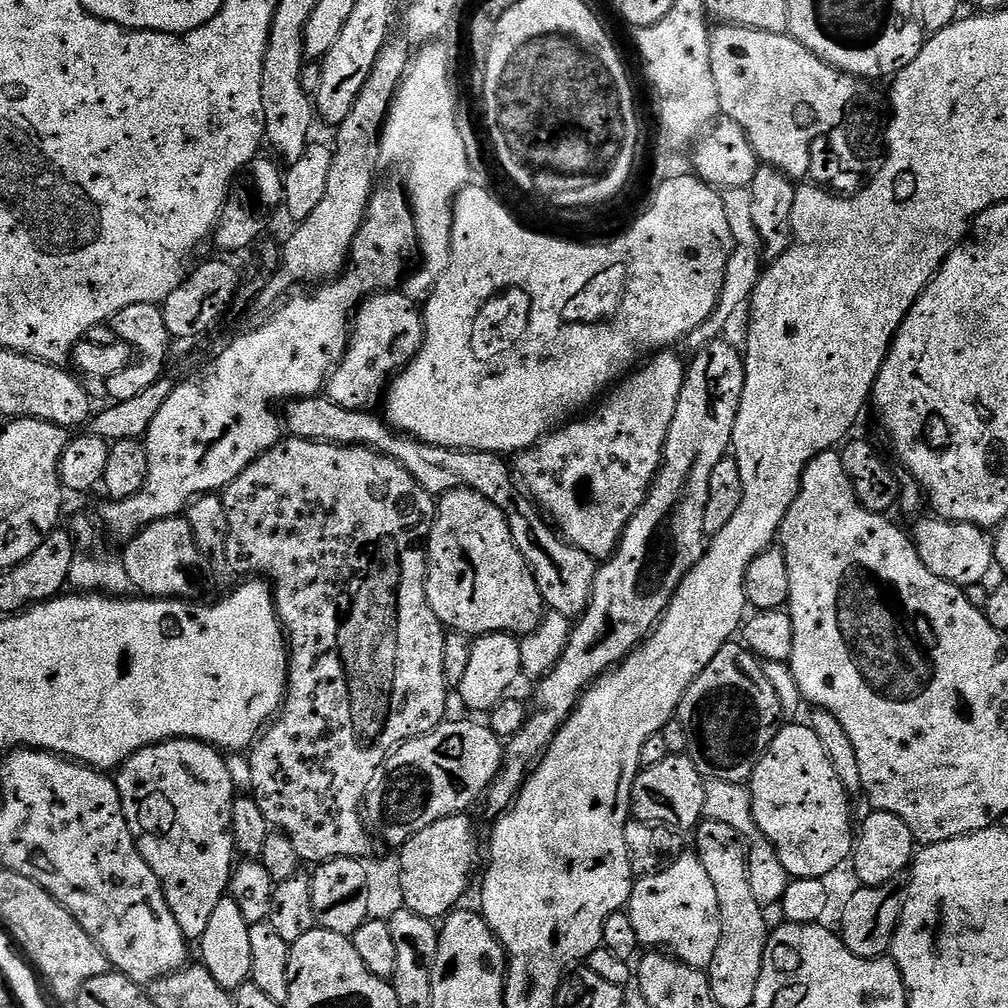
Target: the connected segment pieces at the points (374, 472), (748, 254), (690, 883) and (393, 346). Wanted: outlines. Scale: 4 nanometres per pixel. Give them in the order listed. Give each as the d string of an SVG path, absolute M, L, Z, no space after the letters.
M282 438L273 448L250 462L250 466L246 466L246 470L242 470L242 474L238 474L238 478L234 478L234 482L223 489L222 499L229 522L229 534L225 539L227 567L270 581L272 597L276 599L276 614L286 633L288 645L288 690L284 694L282 711L265 727L247 753L248 776L252 779L251 795L258 802L258 810L266 814L268 825L294 842L294 850L302 862L308 863L309 860L312 866L319 866L325 860L363 857L366 837L366 825L362 819L364 791L370 782L374 782L384 759L395 748L399 748L405 740L433 732L439 724L445 723L449 715L450 685L446 682L446 670L442 670L446 629L428 605L428 558L422 547L428 539L432 523L436 521L436 500L429 492L422 490L418 482L414 482L412 475L398 461L372 448L351 448L295 438Z
M726 188L722 192L724 198L724 209L726 210L726 222L730 222L730 234L732 235L733 250L726 266L726 278L722 286L722 294L718 298L718 306L698 330L691 334L691 343L702 346L711 343L716 338L716 329L727 329L728 319L747 305L752 299L752 292L756 289L756 284L762 275L762 245L758 226L754 226L752 211L752 193L747 188Z
M682 854L666 870L639 877L633 883L626 911L641 945L649 949L667 950L677 960L703 969L707 969L714 950L718 950L722 934L718 897L706 866L695 854Z
M389 290L368 297L356 309L348 349L328 377L327 400L355 412L375 409L381 403L388 385L415 360L424 345L424 317L416 304L403 291Z

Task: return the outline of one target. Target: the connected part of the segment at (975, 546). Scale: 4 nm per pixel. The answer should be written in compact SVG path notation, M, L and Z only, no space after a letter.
M920 518L910 528L912 543L918 550L918 558L938 578L956 584L967 590L971 584L984 584L996 564L996 545L993 537L987 531L973 524L963 524L953 520Z

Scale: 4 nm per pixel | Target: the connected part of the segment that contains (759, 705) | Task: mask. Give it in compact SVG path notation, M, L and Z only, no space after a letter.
M740 642L724 644L722 650L714 654L710 666L706 666L706 670L702 670L702 674L698 674L698 678L694 678L694 682L686 690L678 713L678 722L686 730L688 739L686 755L692 759L694 766L698 766L700 775L708 780L742 785L751 781L756 764L776 736L781 720L778 694L774 694L774 686L766 682L764 664Z

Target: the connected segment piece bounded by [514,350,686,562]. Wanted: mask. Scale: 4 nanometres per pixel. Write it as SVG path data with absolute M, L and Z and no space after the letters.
M676 350L655 353L643 367L621 379L591 411L584 414L589 416L581 415L557 427L539 444L515 457L514 468L523 487L551 517L560 535L578 550L590 554L597 562L607 560L616 552L630 518L634 518L656 480L660 463L664 460L670 422L674 422L674 410L682 394L685 371L685 361L680 361Z

